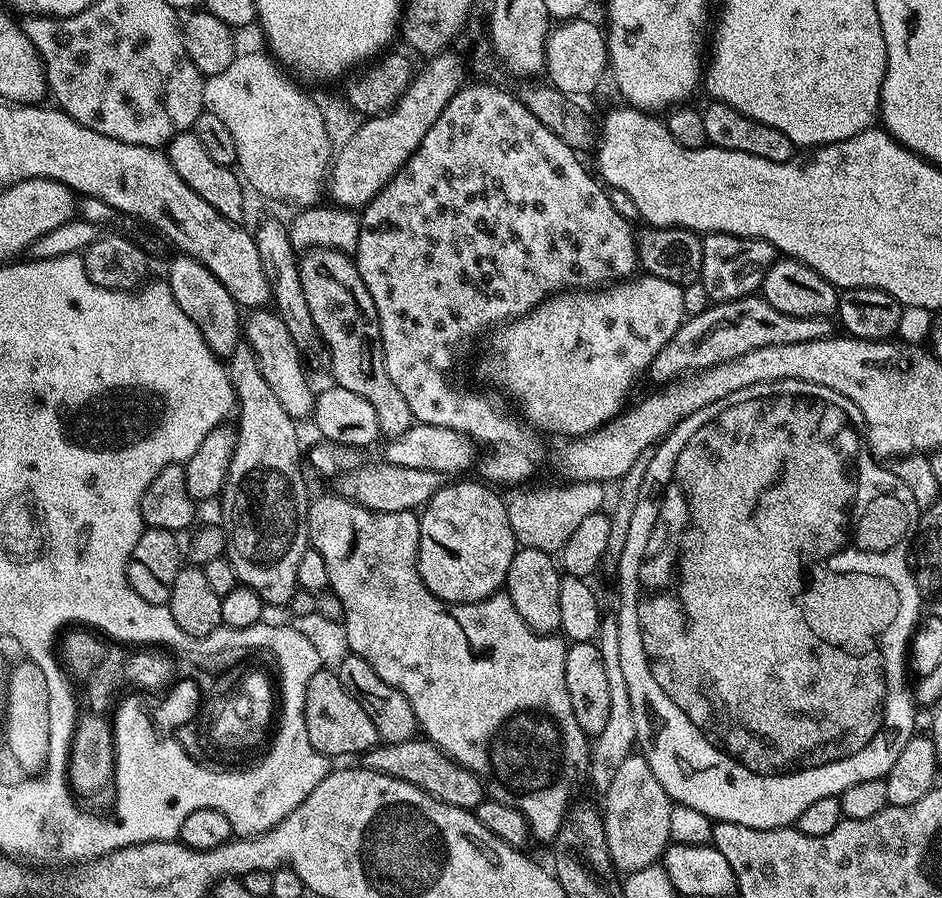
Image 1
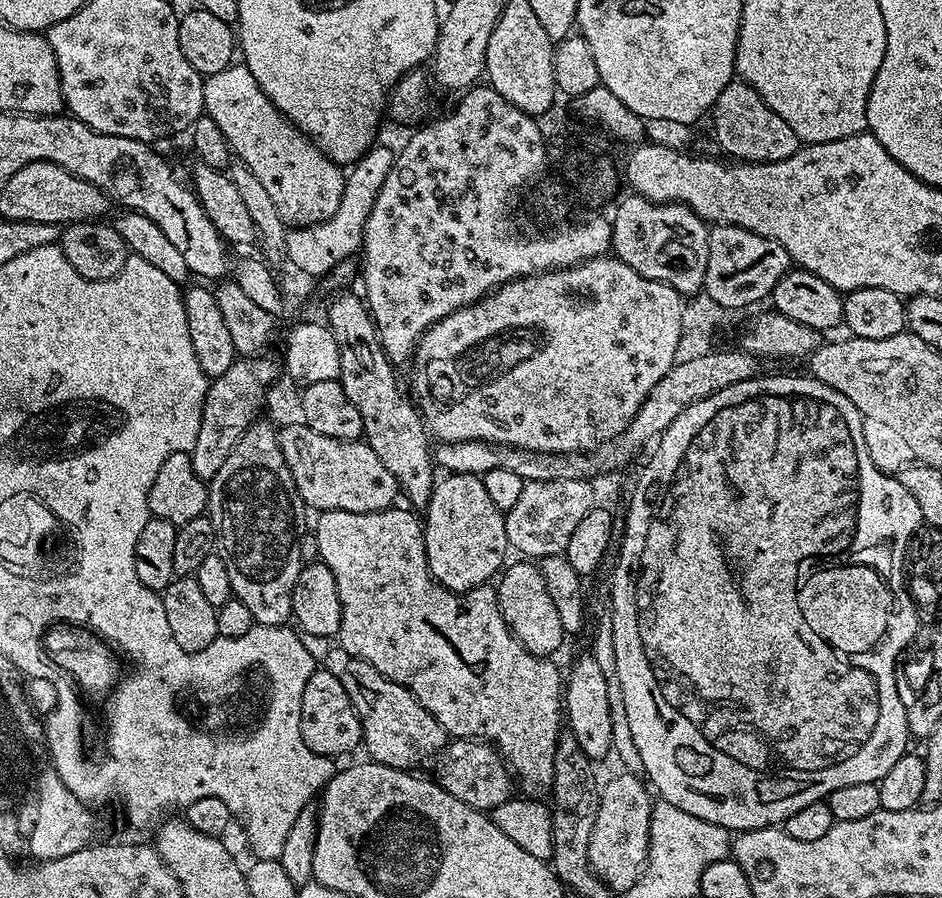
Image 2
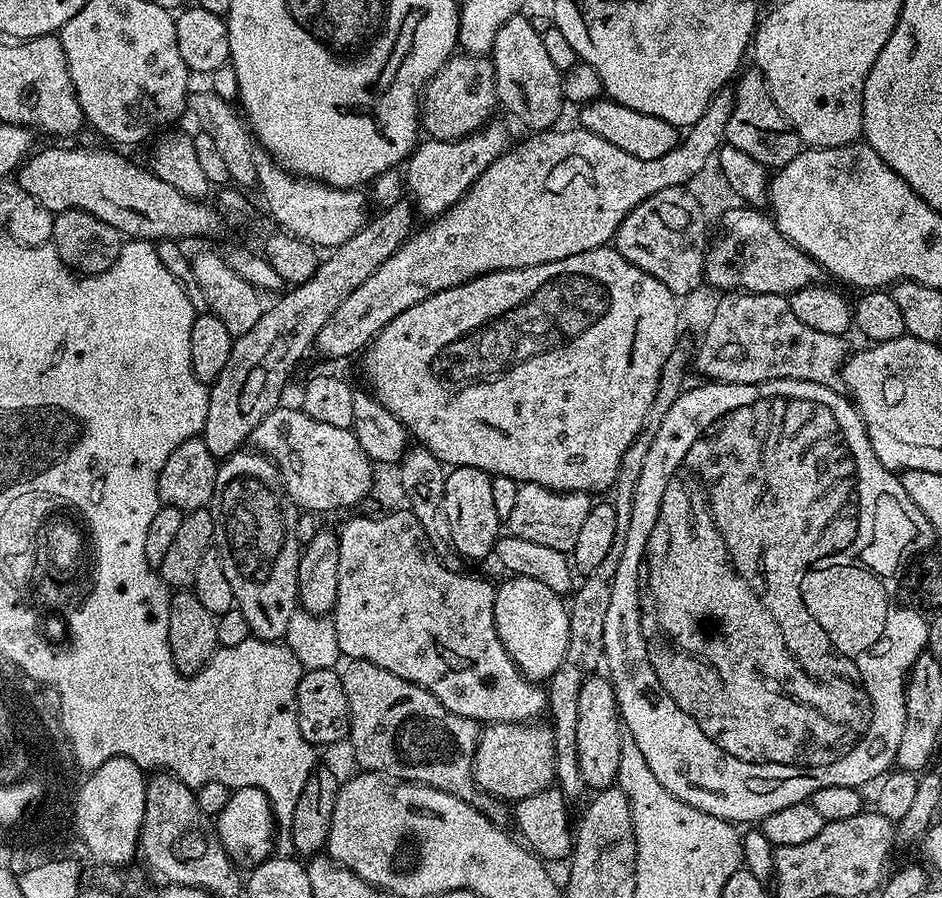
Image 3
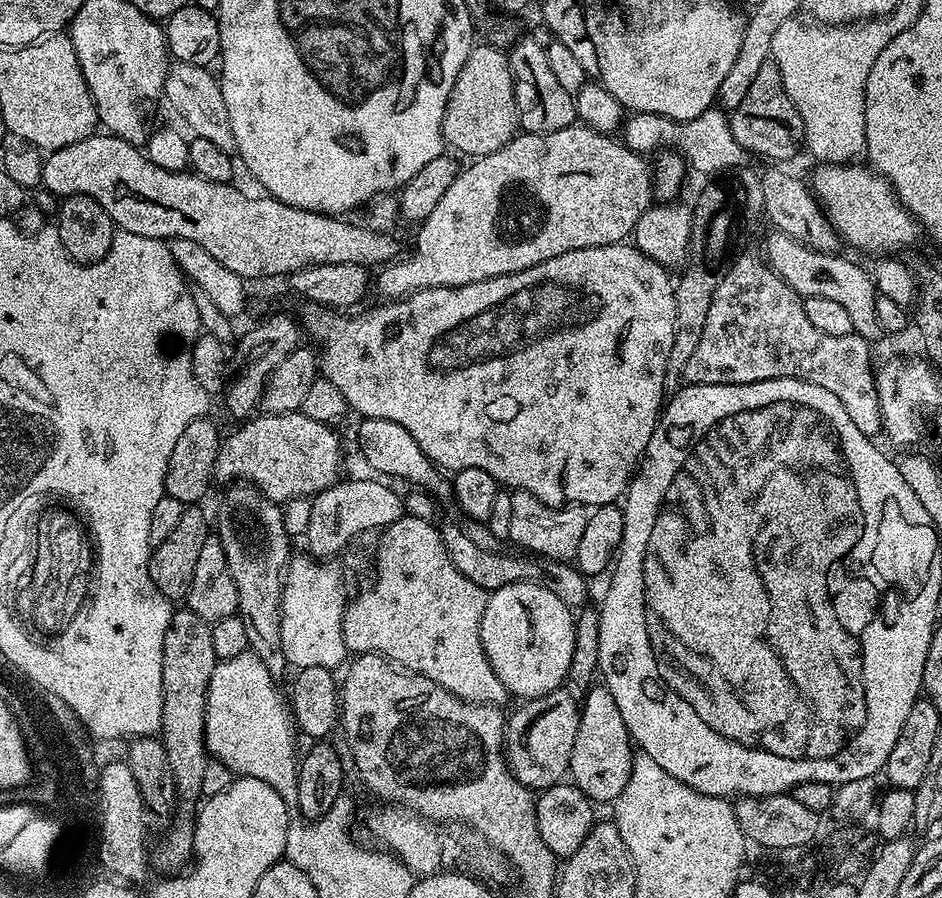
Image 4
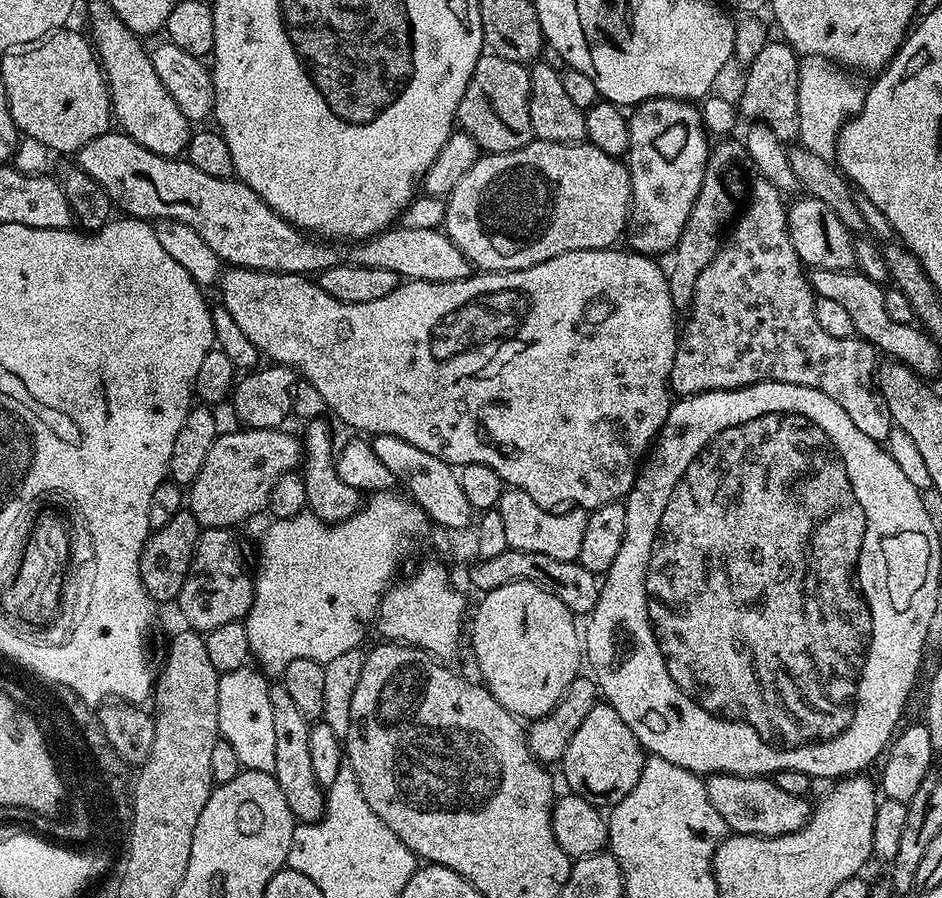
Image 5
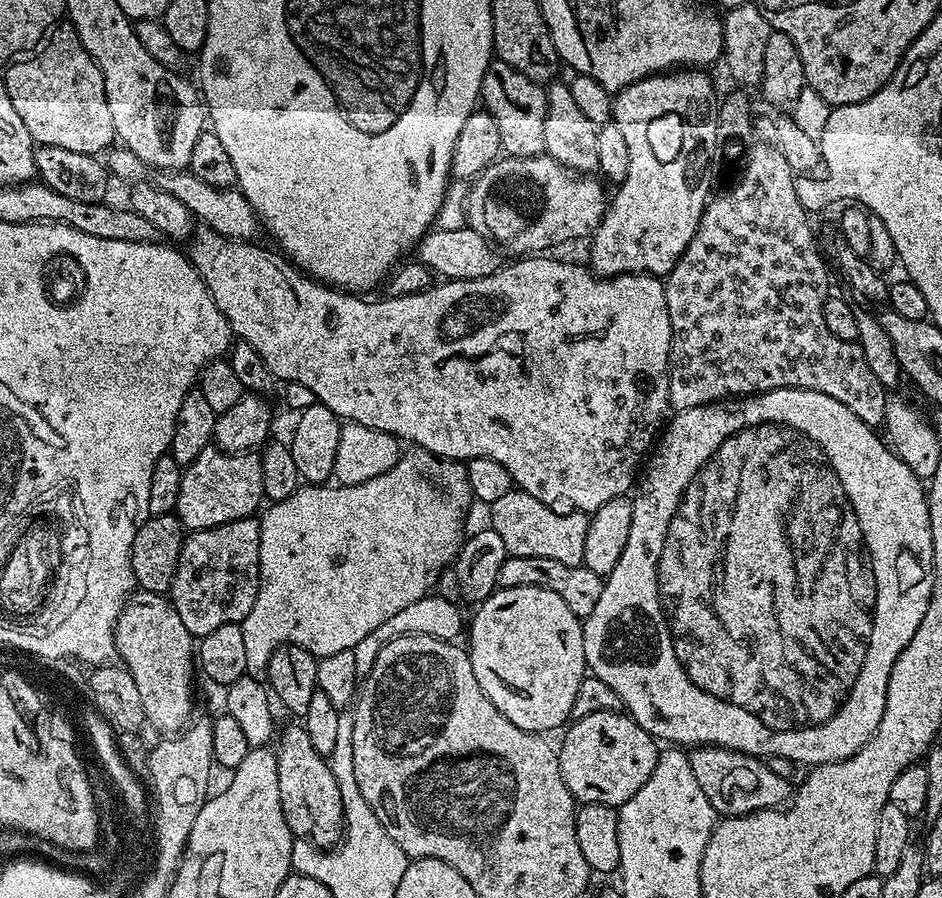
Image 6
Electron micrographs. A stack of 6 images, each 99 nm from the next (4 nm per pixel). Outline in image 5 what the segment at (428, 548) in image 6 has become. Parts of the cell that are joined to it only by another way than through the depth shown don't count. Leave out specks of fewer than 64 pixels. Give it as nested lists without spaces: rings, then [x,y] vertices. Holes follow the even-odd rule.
[[[396,490],[373,492],[363,501],[362,506],[352,517],[336,523],[324,523],[315,513],[309,510],[299,512],[297,516],[282,518],[281,520],[273,519],[271,521],[272,525],[265,530],[264,542],[260,546],[260,573],[257,571],[254,576],[252,605],[247,616],[242,621],[246,630],[246,638],[250,638],[251,659],[253,661],[257,660],[255,663],[265,673],[283,673],[284,667],[290,662],[294,662],[294,658],[310,658],[314,662],[324,665],[330,662],[332,658],[337,657],[338,654],[343,654],[351,648],[360,648],[363,645],[364,635],[367,634],[368,628],[370,632],[370,625],[375,621],[379,613],[380,600],[397,579],[398,573],[396,571],[399,570],[400,563],[404,560],[404,555],[411,550],[412,539],[423,530],[424,522],[426,523],[425,512],[416,504],[416,501],[404,494],[399,496],[398,493],[400,492]]]

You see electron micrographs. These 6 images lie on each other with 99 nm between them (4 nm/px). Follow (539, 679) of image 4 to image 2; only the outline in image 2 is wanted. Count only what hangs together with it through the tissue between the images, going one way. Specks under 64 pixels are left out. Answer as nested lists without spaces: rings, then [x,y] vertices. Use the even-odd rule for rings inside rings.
[[[532,562],[520,563],[524,564],[509,563],[499,573],[500,584],[495,585],[498,606],[502,610],[506,626],[518,638],[518,642],[526,646],[526,650],[530,650],[536,656],[551,657],[556,654],[552,652],[558,651],[560,643],[566,639],[566,633],[539,567]]]

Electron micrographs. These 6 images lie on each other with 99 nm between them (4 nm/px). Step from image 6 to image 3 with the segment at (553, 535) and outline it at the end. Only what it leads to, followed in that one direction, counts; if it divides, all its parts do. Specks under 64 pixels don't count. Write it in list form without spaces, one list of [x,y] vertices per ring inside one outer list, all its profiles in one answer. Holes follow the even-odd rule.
[[[520,484],[506,528],[513,536],[568,554],[574,542],[578,542],[582,521],[586,519],[586,514],[590,514],[593,503],[593,497],[587,492],[555,492],[546,486]]]

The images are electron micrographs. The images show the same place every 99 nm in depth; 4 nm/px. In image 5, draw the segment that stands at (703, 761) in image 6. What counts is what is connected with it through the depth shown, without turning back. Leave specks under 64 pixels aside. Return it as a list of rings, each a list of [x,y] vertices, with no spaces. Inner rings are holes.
[[[712,774],[704,780],[706,794],[710,794],[710,803],[714,810],[722,814],[722,822],[729,833],[737,836],[762,836],[780,837],[782,834],[790,834],[794,830],[802,830],[806,822],[812,817],[813,805],[798,794],[789,794],[780,789],[775,779],[767,776],[730,776],[727,774]]]

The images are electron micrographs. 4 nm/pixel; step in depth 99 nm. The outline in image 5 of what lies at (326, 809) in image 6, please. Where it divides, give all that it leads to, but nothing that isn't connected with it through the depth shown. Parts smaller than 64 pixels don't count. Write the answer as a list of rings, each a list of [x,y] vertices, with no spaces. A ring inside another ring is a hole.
[[[273,683],[268,689],[268,697],[274,710],[274,766],[271,773],[282,794],[286,794],[293,817],[300,822],[316,822],[326,809],[326,792],[318,778],[314,778],[310,762],[310,721],[300,713],[298,706],[294,706],[284,683]]]

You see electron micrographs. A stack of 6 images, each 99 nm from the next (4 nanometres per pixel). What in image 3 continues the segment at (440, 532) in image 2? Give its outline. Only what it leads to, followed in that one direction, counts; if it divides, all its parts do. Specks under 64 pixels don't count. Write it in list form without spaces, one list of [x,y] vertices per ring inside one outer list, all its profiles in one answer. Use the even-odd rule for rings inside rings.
[[[474,466],[452,468],[444,478],[442,520],[457,556],[465,561],[488,560],[493,555],[495,542],[502,532],[498,510],[494,510],[492,477]]]

